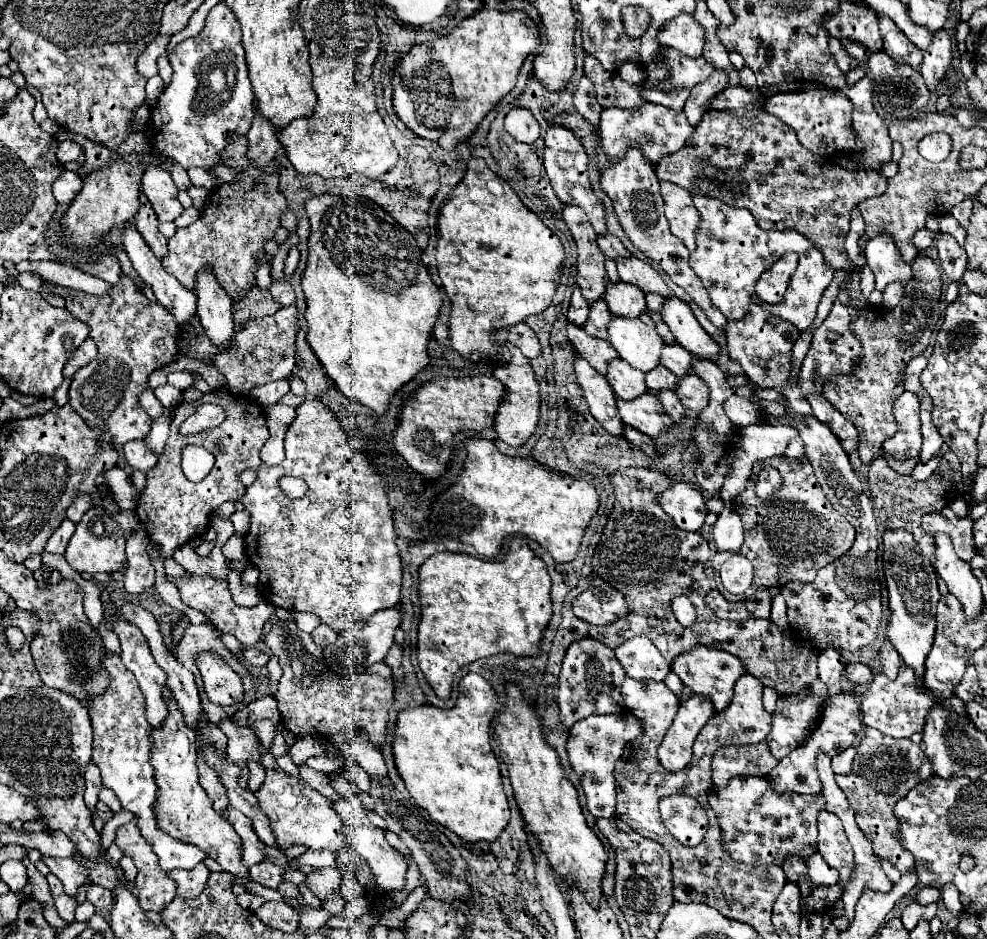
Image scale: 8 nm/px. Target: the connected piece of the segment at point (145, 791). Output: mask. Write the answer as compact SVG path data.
M105 651L105 657L101 661L101 667L109 673L109 687L99 693L91 695L87 703L89 719L93 725L93 763L101 771L103 785L109 787L121 801L123 809L135 813L139 817L139 829L141 835L151 843L153 851L159 857L159 867L163 871L173 871L173 869L193 869L197 863L201 863L207 855L189 843L175 841L167 833L163 833L157 827L155 815L153 815L153 803L155 803L155 781L153 781L153 767L149 763L149 737L147 729L149 723L145 719L145 699L135 683L135 677L131 671L121 663L121 657L117 657L111 651Z

